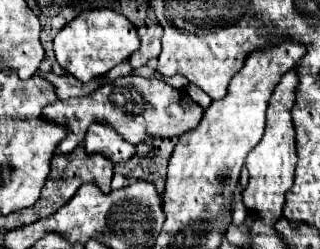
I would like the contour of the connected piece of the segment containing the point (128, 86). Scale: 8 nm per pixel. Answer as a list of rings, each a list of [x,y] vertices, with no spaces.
[[[127,76],[127,78],[117,78],[113,82],[107,82],[99,90],[95,90],[95,94],[89,94],[83,98],[57,100],[51,108],[43,110],[43,116],[53,118],[55,122],[67,124],[69,134],[59,146],[59,152],[63,152],[63,154],[73,152],[85,140],[87,128],[95,122],[113,126],[121,134],[123,140],[137,146],[139,142],[143,142],[147,138],[181,136],[181,134],[193,130],[201,122],[203,108],[197,102],[189,100],[183,92],[185,90],[173,88],[173,86],[165,84],[163,80]]]

